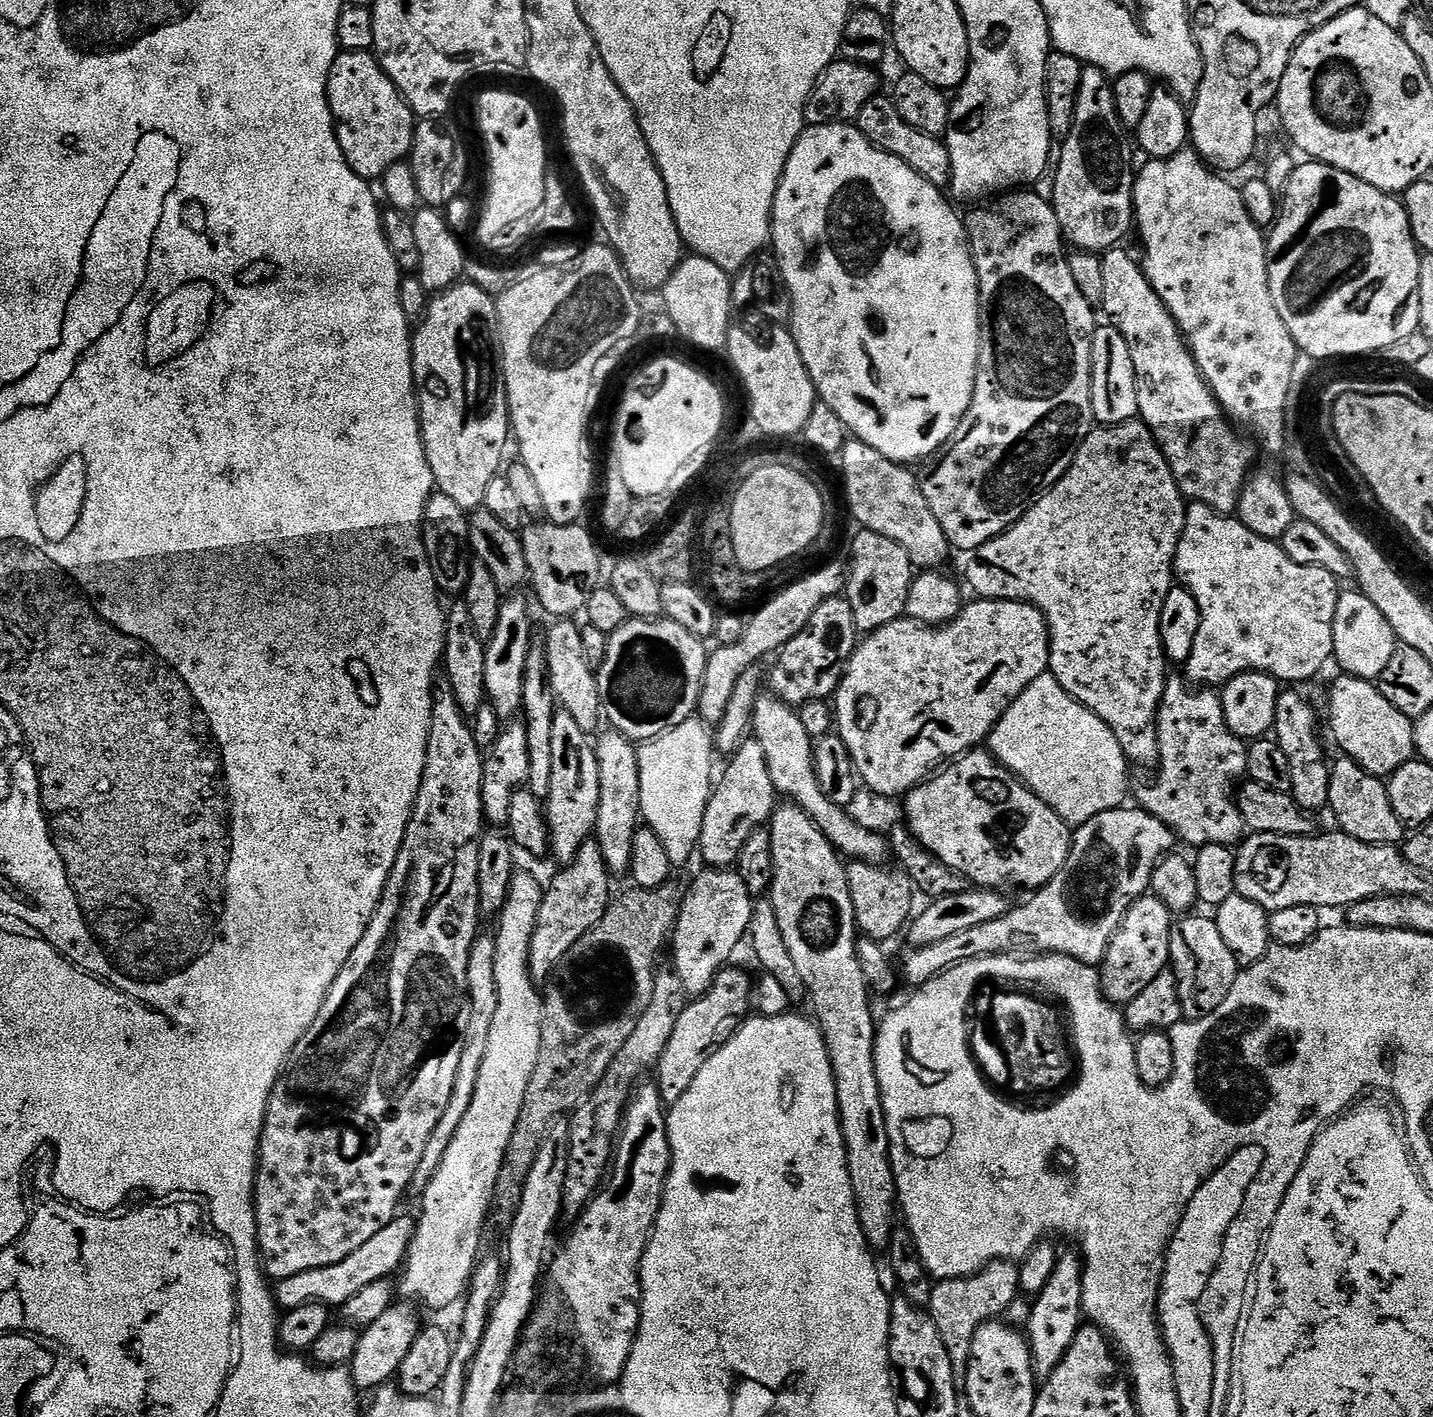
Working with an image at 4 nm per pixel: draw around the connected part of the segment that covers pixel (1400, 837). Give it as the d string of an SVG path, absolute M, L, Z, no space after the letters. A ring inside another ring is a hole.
M1341 755L1339 759L1330 768L1328 799L1328 808L1336 815L1335 827L1350 838L1358 838L1358 842L1399 845L1405 839L1406 825L1394 814L1394 806L1390 806L1387 783L1381 777L1371 776L1350 757Z

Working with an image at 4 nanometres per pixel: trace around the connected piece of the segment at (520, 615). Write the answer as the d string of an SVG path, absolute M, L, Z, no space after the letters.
M508 598L503 601L493 636L486 641L487 703L492 706L501 721L504 722L511 721L513 718L521 715L523 706L523 678L526 674L527 654L534 647L534 640L532 640L532 616L528 613L528 604L524 600L512 599L516 598Z

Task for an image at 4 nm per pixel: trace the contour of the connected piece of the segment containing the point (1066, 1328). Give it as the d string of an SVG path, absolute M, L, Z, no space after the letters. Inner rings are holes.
M1064 1250L1059 1253L1046 1286L1031 1301L1032 1313L1026 1327L1026 1339L1028 1349L1032 1351L1032 1369L1040 1382L1054 1374L1054 1368L1062 1362L1066 1350L1070 1350L1070 1342L1074 1342L1074 1334L1078 1334L1085 1319L1084 1261L1075 1251L1072 1252Z

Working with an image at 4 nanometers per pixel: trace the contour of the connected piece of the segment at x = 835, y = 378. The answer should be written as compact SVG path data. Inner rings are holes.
M841 122L805 127L786 162L772 207L770 244L776 247L774 260L792 298L790 331L802 354L802 362L806 362L817 397L842 418L855 439L866 442L866 446L874 446L878 454L886 454L895 464L905 466L915 465L915 460L924 460L927 456L935 457L961 431L960 423L968 416L976 385L980 357L980 279L968 246L965 221L952 209L953 201L944 195L941 189L926 182L922 174L910 170L902 158L875 148L859 128Z

